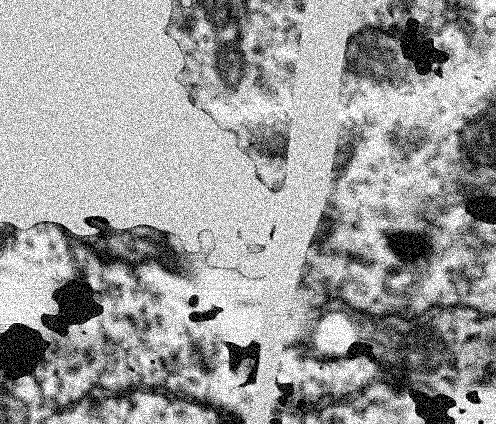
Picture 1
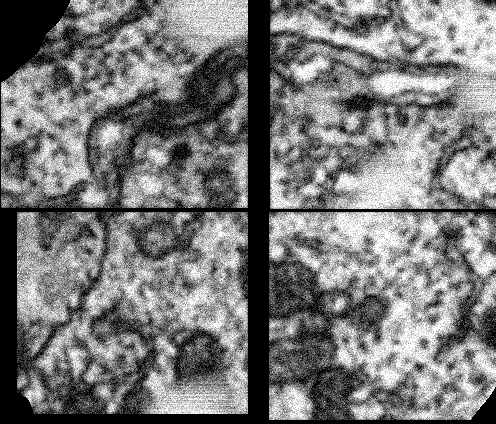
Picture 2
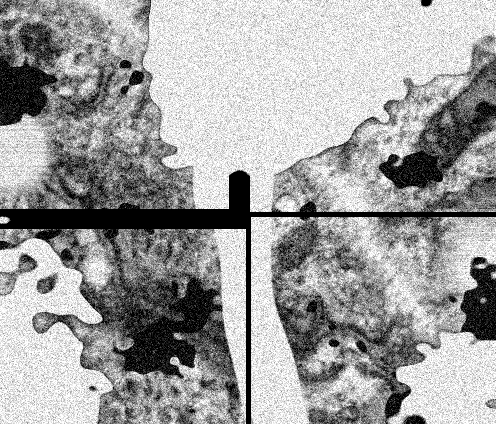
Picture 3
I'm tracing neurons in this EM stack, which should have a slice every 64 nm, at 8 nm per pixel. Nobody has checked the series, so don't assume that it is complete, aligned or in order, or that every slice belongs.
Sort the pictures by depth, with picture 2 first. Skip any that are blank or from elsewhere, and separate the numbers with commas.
2, 3, 1

